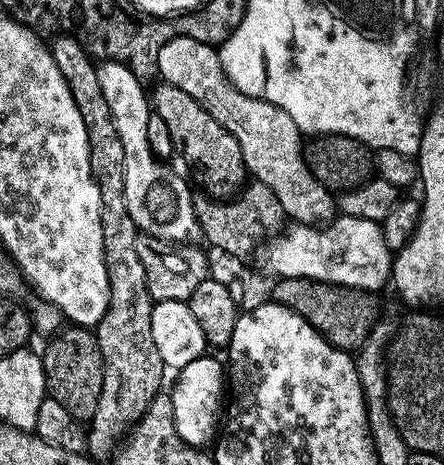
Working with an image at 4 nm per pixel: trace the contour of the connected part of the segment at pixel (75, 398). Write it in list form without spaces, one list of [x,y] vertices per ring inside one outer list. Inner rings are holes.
[[[69,325],[56,332],[48,343],[49,348],[43,351],[48,398],[59,401],[59,405],[63,405],[63,409],[76,419],[92,420],[103,389],[103,357],[96,334],[90,328]]]

